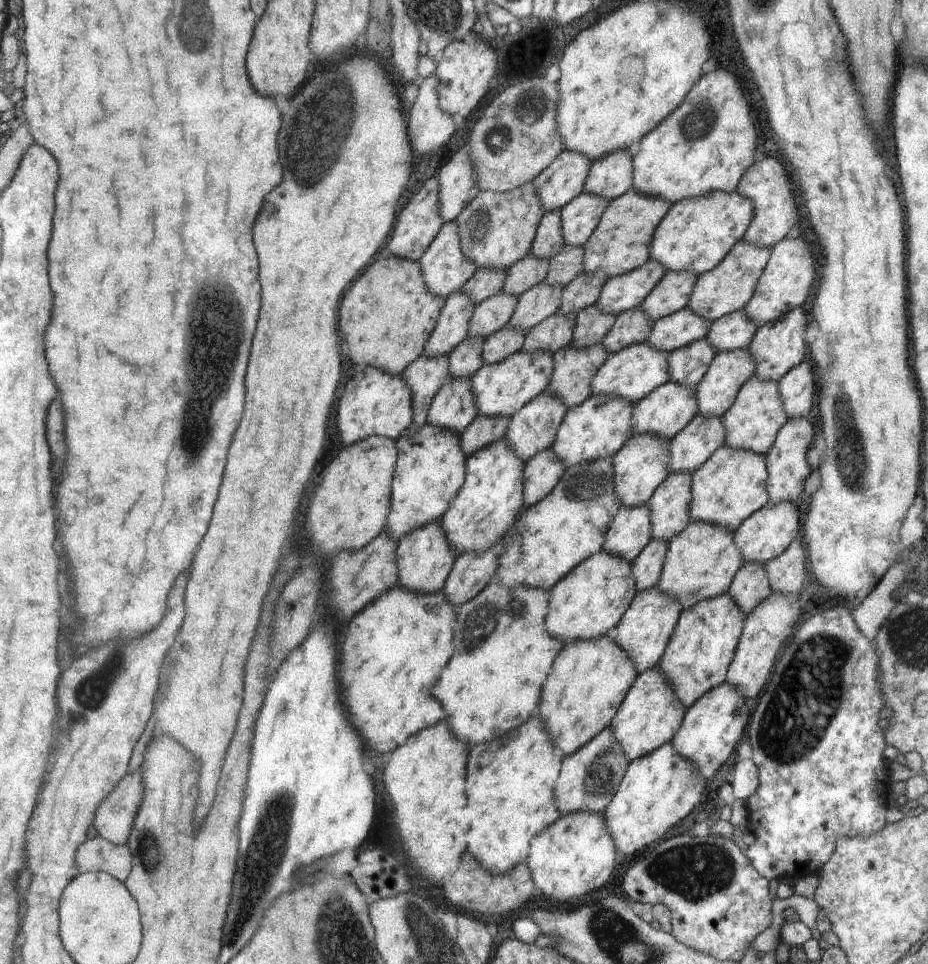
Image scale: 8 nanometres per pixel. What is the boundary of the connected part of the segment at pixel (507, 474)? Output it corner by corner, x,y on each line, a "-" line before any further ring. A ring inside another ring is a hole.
505,436
473,452
467,457
466,467
466,482
451,508
440,519
456,554
490,549
504,533
511,530
524,508
525,462
515,453

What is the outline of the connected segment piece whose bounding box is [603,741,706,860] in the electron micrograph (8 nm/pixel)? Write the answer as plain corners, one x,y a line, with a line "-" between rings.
671,741
643,757
631,760
618,792
603,812
609,833
616,842
619,860
658,842
662,834
688,816
700,802
704,784
706,780
696,763
677,753

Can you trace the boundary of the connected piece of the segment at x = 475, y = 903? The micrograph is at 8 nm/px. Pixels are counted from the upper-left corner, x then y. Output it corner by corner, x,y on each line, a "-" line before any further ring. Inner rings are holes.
464,854
464,862
460,862
456,874
452,874
452,878
446,884
443,883
443,887
445,898
452,906
451,910
469,913
478,919
485,916
486,920
490,916
500,916
522,908
532,896
540,894
527,861
513,866
509,871
496,874
485,869
470,854

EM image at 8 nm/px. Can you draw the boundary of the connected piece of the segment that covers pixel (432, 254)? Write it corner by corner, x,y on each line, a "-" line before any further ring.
451,220
447,224
444,224
442,232
431,242
431,246
427,249
427,252
419,258
423,278
429,291
432,291
435,295
444,297
445,300
448,295
451,295
458,289
462,289
462,286
474,276
477,269
477,264
464,254
457,222
458,220

